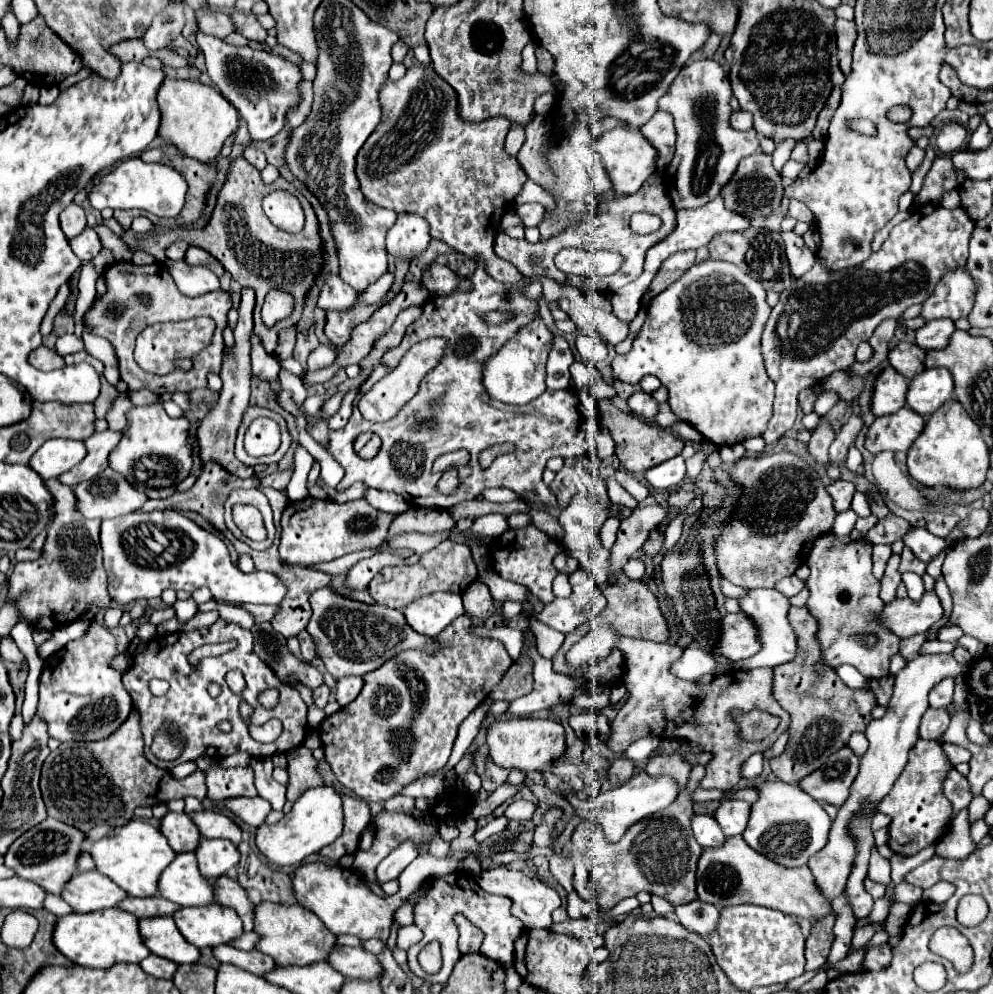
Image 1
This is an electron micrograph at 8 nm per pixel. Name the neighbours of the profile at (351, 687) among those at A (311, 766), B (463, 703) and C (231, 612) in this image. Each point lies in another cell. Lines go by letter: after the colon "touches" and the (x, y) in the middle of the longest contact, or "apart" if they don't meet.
A: apart
B: touches (357, 695)
C: apart

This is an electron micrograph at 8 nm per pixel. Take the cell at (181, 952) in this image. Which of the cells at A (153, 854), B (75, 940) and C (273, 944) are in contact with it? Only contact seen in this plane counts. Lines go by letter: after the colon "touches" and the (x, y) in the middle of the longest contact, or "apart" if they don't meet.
A: apart
B: touches (141, 938)
C: apart

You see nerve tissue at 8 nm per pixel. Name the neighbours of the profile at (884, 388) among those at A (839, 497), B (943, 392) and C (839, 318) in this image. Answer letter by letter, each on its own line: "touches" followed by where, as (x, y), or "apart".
A: apart
B: touches (905, 392)
C: apart

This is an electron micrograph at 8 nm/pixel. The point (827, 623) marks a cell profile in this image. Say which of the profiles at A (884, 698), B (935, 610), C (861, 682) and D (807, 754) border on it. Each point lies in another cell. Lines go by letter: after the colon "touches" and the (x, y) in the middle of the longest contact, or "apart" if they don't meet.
A: touches (878, 678)
B: touches (883, 627)
C: touches (855, 668)
D: touches (818, 637)

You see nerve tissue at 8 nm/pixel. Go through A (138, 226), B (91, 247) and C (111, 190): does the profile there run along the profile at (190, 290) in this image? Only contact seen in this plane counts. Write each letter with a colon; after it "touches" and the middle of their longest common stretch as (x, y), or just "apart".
A: apart
B: apart
C: apart

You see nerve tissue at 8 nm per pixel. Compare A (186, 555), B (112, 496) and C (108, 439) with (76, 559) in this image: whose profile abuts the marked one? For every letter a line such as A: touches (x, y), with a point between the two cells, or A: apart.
A: touches (103, 563)
B: touches (78, 510)
C: touches (63, 484)

